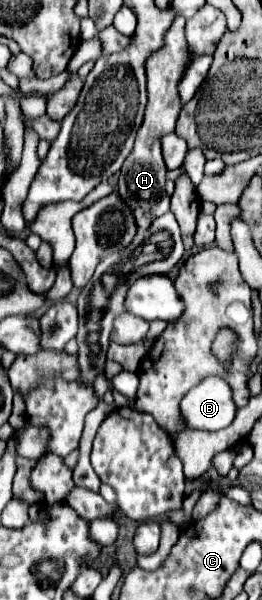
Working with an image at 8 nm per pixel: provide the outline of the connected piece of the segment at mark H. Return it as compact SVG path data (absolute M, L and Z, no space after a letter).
M177 16L173 20L173 24L169 26L169 30L165 32L163 46L159 50L151 52L145 62L147 94L149 94L145 120L137 132L135 148L121 168L121 176L119 176L119 184L117 184L119 196L133 210L137 224L143 224L143 226L147 226L149 222L153 222L155 218L163 216L169 210L169 196L165 194L167 168L165 168L165 162L161 156L161 138L175 130L175 122L177 122L177 116L181 110L179 96L177 96L177 82L181 80L181 74L185 72L189 58L193 58L193 56L187 52L187 46L185 46L183 16Z

